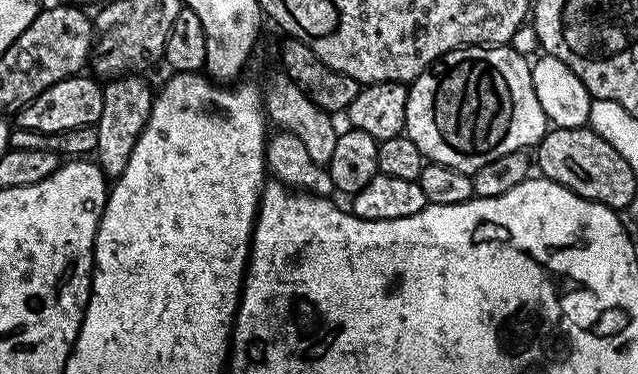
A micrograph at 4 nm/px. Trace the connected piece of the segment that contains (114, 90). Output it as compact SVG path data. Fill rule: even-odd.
M139 74L122 75L119 79L109 79L103 84L102 117L96 122L98 145L94 152L95 162L99 163L105 176L115 177L126 169L130 161L130 153L134 153L134 145L150 117L150 109L154 98L154 87Z

